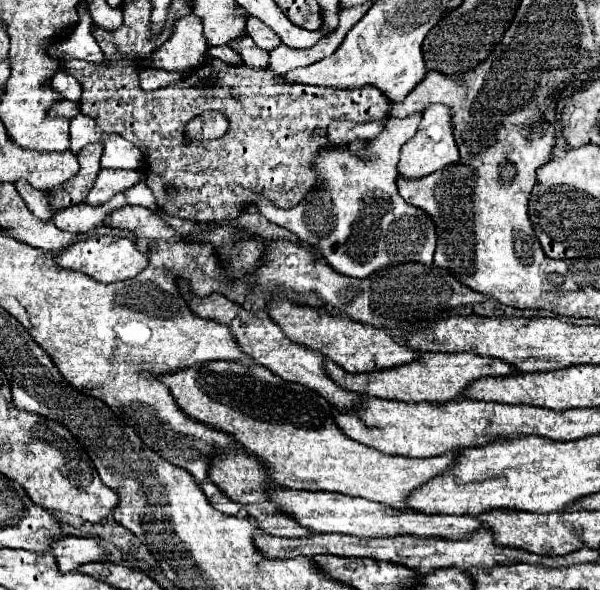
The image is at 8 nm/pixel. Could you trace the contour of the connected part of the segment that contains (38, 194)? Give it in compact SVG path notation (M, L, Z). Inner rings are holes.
M24 181L18 183L16 189L20 191L20 197L26 201L28 209L30 209L38 219L42 219L42 221L50 221L50 219L54 217L56 209L50 205L50 201L48 201L48 197L46 197L44 191L38 191L38 189L30 187L30 185L24 183Z

